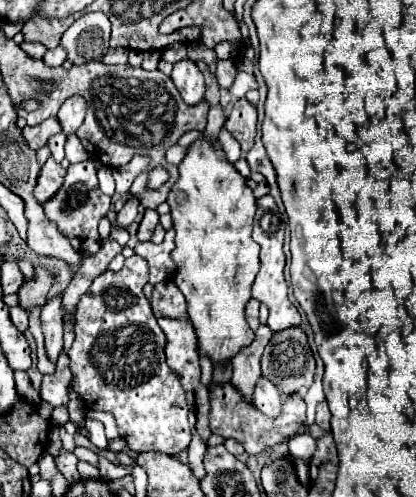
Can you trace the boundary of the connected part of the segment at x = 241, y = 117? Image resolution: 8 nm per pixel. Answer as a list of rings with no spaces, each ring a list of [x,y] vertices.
[[[239,99],[233,103],[229,119],[225,121],[225,129],[241,143],[241,149],[247,153],[255,143],[255,123],[257,111],[247,99]]]

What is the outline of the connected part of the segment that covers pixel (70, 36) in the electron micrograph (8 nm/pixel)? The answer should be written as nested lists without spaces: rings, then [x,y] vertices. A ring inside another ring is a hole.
[[[85,13],[63,35],[61,45],[67,49],[67,59],[75,65],[101,61],[109,49],[111,25],[103,13]]]

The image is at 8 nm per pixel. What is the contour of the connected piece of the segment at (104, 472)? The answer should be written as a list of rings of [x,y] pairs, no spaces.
[[[99,456],[99,467],[101,478],[106,480],[114,480],[125,475],[132,475],[132,470],[127,470],[123,466],[110,462],[102,456]]]

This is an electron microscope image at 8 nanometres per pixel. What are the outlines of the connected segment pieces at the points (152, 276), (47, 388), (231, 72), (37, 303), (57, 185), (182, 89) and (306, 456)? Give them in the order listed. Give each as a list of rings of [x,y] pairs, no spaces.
[[[169,229],[165,233],[165,239],[161,245],[155,245],[151,241],[137,243],[135,253],[141,255],[149,263],[149,283],[159,283],[163,279],[169,279],[171,273],[177,271],[177,265],[171,259],[171,251],[175,249],[175,233]]]
[[[64,351],[58,357],[56,370],[53,375],[43,375],[41,379],[41,399],[51,403],[53,407],[57,405],[67,405],[69,395],[67,395],[67,385],[71,379],[71,369],[69,368],[70,360]]]
[[[219,61],[219,65],[217,65],[217,83],[221,87],[229,89],[233,85],[237,73],[239,73],[239,69],[235,67],[233,61]]]
[[[33,267],[33,279],[25,279],[21,289],[17,291],[19,307],[27,313],[33,307],[43,307],[47,301],[47,293],[55,281],[55,275],[45,267]]]
[[[51,157],[47,159],[35,187],[35,197],[39,203],[45,203],[57,195],[57,189],[61,189],[61,181],[65,179],[65,173],[67,171],[59,163],[55,163]]]
[[[191,59],[175,63],[171,79],[187,105],[197,105],[203,101],[205,95],[203,73],[197,69],[197,65]]]
[[[301,433],[301,435],[295,435],[287,441],[289,445],[289,453],[303,459],[303,461],[309,461],[313,451],[315,451],[315,439],[307,433]]]

